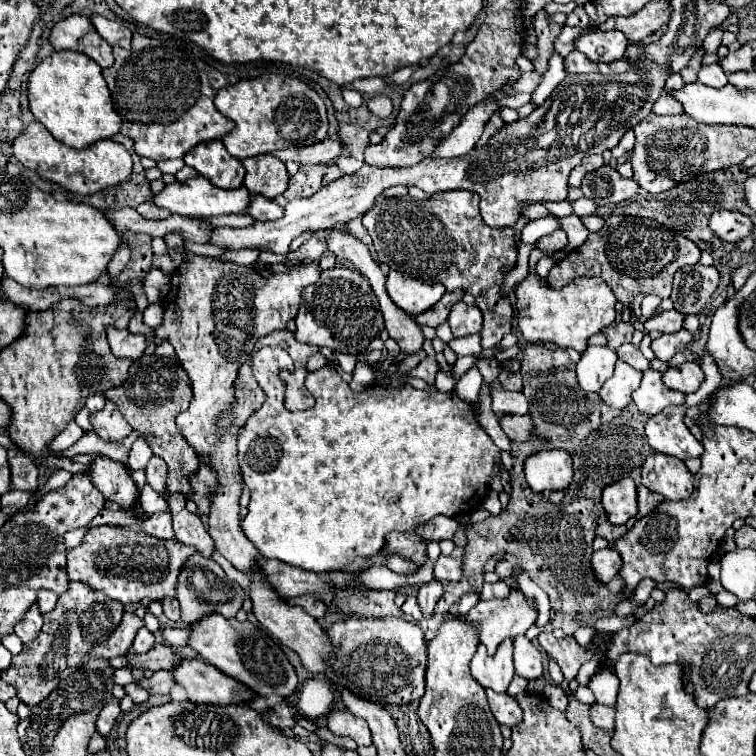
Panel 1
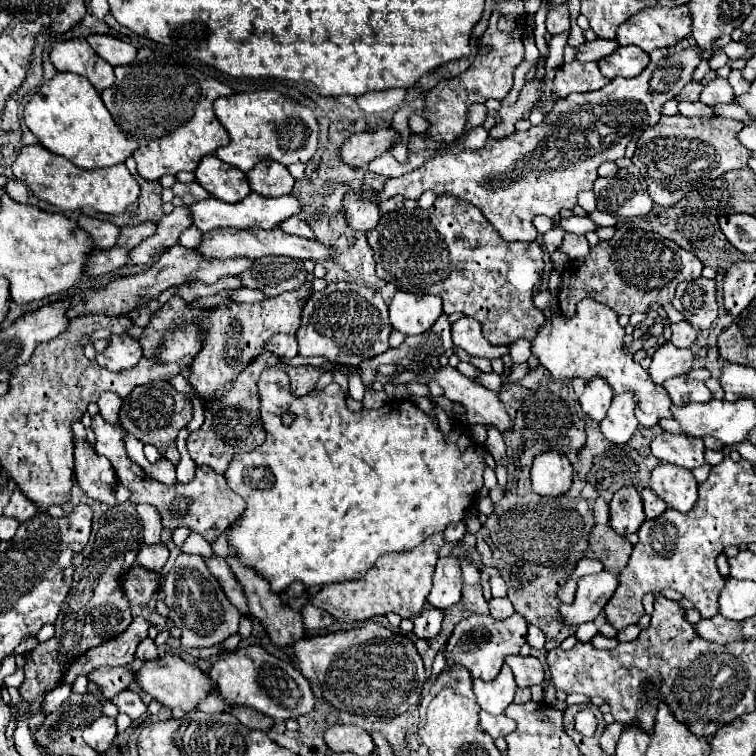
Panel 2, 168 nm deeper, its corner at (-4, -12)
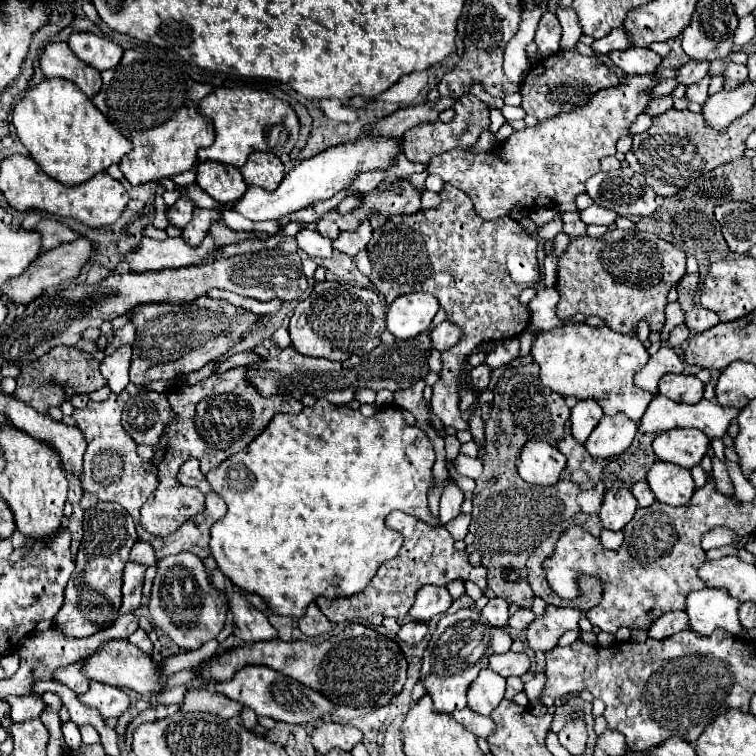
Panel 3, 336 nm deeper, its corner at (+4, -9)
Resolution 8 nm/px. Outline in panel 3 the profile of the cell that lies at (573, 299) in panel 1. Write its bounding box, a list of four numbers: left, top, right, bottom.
[530,323,654,423]

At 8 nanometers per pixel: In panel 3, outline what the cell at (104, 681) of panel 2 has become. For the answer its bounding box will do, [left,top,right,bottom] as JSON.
[54,663,90,695]

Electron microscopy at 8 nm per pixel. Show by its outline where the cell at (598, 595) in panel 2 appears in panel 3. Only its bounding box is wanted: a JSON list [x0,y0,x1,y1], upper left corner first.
[526,605,582,651]

